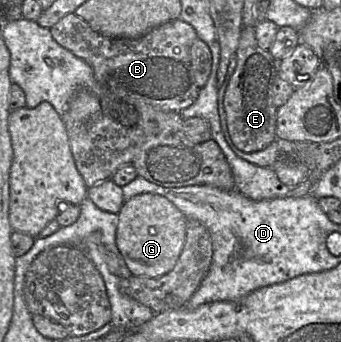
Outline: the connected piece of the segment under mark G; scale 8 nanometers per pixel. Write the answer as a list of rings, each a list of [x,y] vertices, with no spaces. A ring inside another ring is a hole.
[[[144,193],[125,201],[119,212],[117,246],[135,276],[158,278],[170,272],[183,250],[188,218],[164,196]]]

